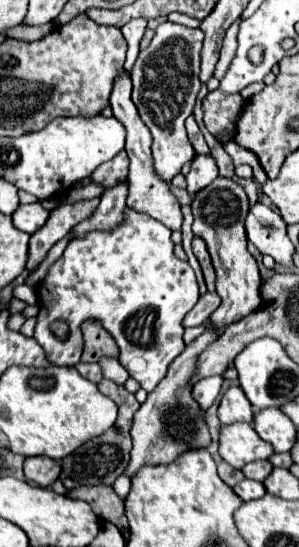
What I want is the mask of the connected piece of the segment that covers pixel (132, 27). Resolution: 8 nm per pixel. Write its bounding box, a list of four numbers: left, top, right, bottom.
[121,19,147,75]

